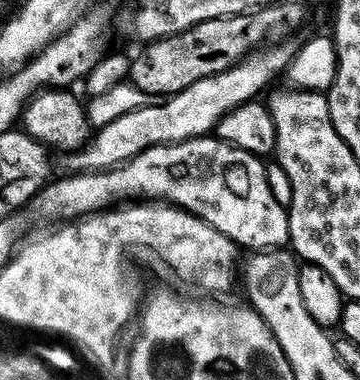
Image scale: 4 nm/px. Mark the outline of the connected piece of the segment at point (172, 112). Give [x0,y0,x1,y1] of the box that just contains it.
[63,40,295,173]

